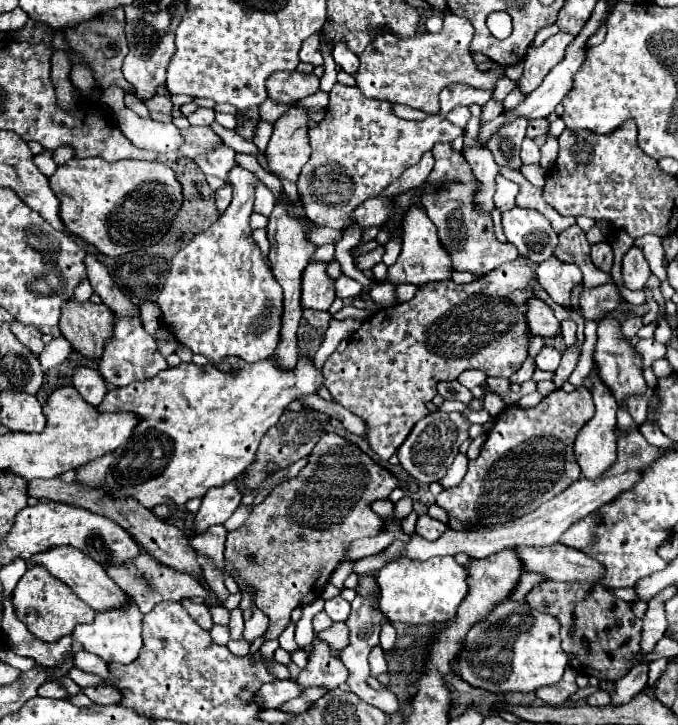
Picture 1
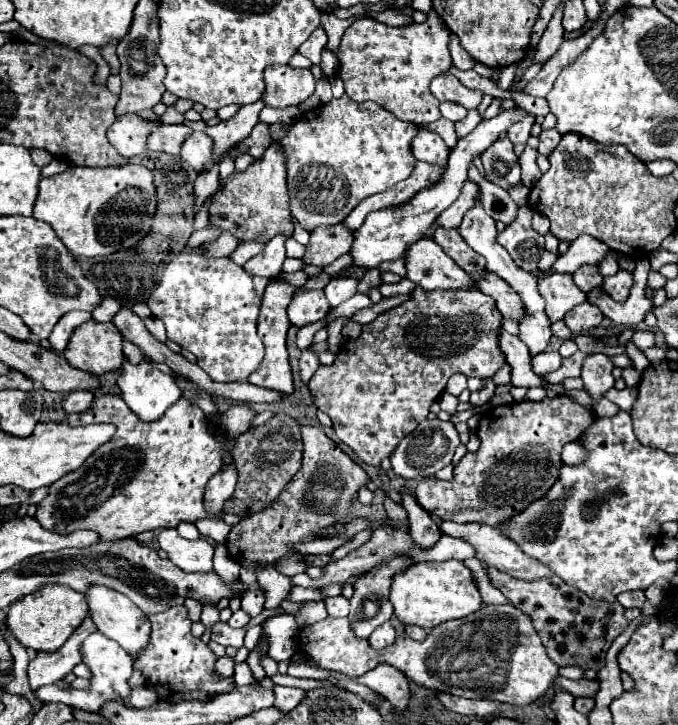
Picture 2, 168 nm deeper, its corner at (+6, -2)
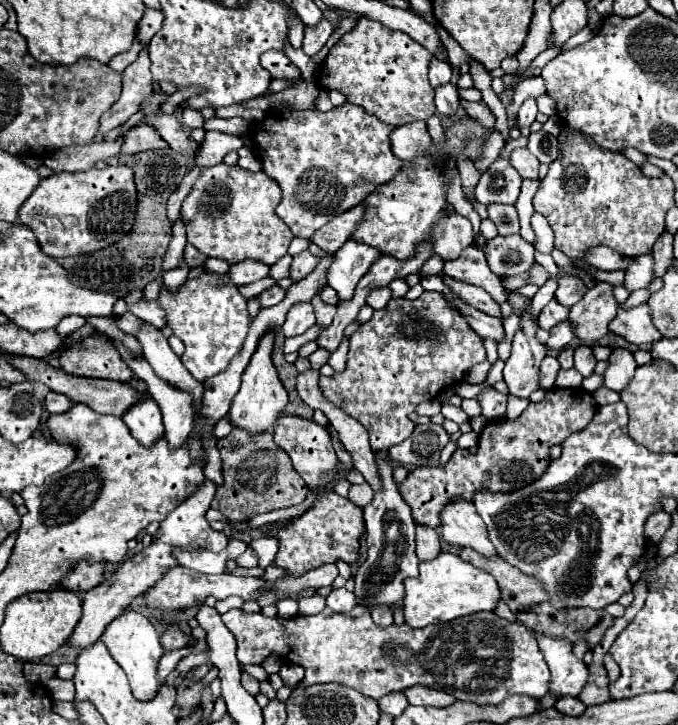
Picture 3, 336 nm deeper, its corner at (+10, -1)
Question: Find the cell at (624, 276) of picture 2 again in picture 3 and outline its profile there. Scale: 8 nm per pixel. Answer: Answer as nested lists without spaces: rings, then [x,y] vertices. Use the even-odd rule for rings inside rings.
[[[599,282],[571,308],[569,320],[573,320],[573,334],[581,342],[597,342],[607,334],[607,326],[615,314],[617,300],[613,296],[613,286]]]

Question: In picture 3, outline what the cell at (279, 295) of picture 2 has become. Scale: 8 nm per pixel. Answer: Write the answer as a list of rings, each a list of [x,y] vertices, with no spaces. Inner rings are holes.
[[[265,334],[265,338],[261,338],[259,348],[255,350],[249,366],[243,372],[243,384],[241,390],[237,392],[237,396],[231,402],[231,410],[227,414],[229,422],[245,432],[267,432],[275,426],[277,416],[285,410],[287,406],[287,390],[283,388],[277,370],[271,362],[271,350],[273,350],[273,334]]]

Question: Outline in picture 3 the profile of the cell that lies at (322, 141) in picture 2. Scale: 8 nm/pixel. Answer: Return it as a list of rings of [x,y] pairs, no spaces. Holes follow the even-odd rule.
[[[349,102],[329,112],[269,110],[263,120],[251,124],[251,146],[257,148],[265,174],[283,190],[275,214],[291,228],[293,236],[311,238],[321,226],[361,204],[369,192],[397,174],[403,162],[391,152],[391,132],[389,124],[381,124],[361,106]]]

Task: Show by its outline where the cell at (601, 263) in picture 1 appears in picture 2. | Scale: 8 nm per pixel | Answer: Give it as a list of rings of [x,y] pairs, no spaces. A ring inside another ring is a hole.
[[[581,265],[581,267],[573,273],[573,281],[575,281],[575,285],[577,285],[579,289],[583,289],[583,291],[587,293],[587,291],[591,291],[593,287],[601,285],[603,275],[599,273],[597,265]]]

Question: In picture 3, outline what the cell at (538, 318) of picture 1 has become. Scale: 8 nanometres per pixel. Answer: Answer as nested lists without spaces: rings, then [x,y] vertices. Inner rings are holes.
[[[469,246],[465,248],[465,252],[461,252],[457,260],[445,262],[443,274],[457,282],[473,284],[487,290],[499,304],[507,300],[507,292],[501,286],[501,278],[493,276],[493,272],[487,266],[485,254],[477,246]]]

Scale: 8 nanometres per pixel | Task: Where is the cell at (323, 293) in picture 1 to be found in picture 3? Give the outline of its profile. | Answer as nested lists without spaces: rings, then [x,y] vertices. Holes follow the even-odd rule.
[[[303,302],[303,304],[295,304],[287,312],[287,320],[285,320],[285,324],[283,324],[281,330],[289,338],[289,336],[299,336],[299,334],[307,332],[313,324],[315,324],[313,306],[309,302]]]

